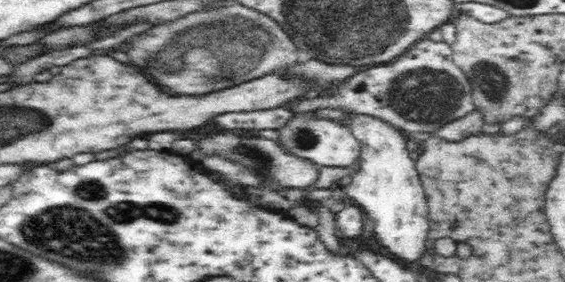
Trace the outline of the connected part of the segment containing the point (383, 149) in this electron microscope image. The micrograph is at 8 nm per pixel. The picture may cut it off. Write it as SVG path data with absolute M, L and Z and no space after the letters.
M345 114L342 120L337 122L345 123L351 127L353 134L356 135L358 142L361 144L360 157L362 159L358 172L353 173L352 181L341 187L341 193L338 199L350 197L363 209L364 217L367 221L371 221L370 229L375 229L375 239L379 241L379 247L391 255L397 257L394 259L403 265L415 265L423 259L423 255L427 253L427 236L429 235L429 214L424 187L420 182L416 169L415 154L407 149L407 138L398 128L391 126L389 123L381 121L377 118L369 118L365 115Z

